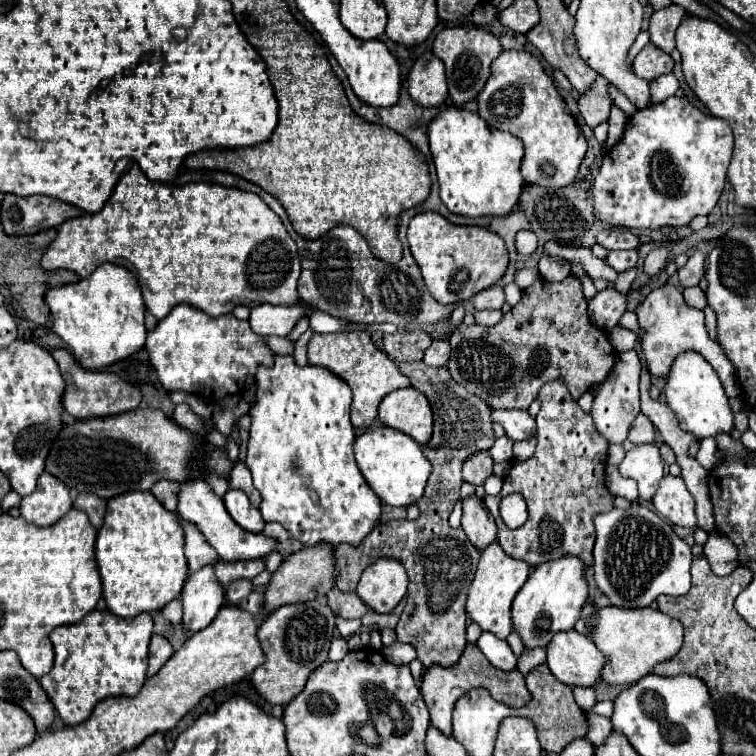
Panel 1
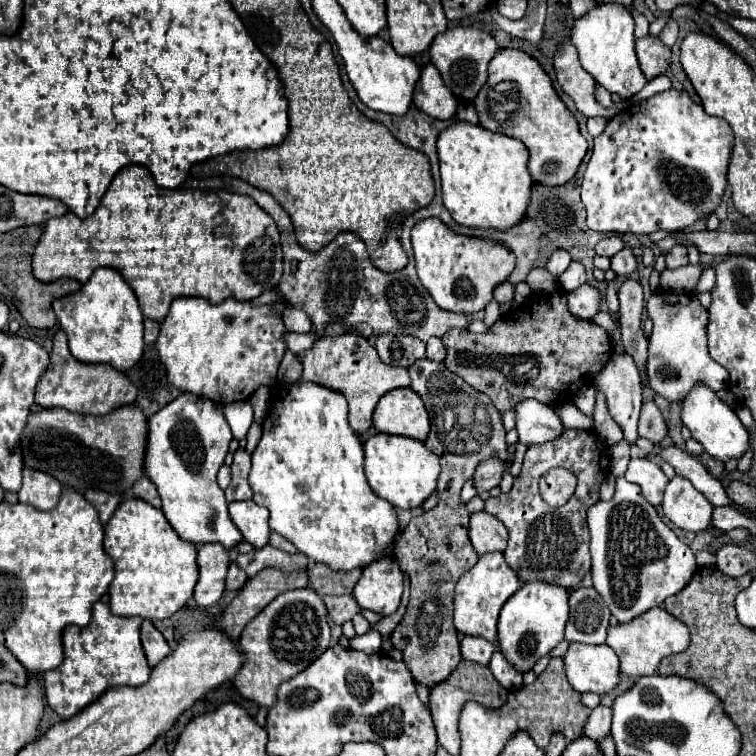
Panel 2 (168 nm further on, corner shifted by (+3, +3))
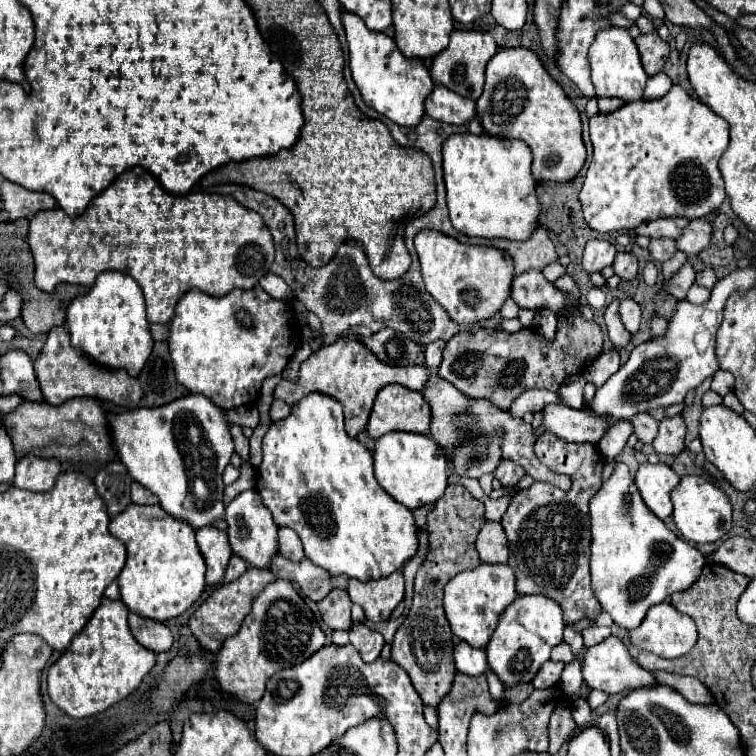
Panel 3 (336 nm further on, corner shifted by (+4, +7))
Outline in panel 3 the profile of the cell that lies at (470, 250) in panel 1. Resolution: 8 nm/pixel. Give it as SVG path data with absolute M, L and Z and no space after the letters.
M425 231L417 233L415 237L415 249L421 261L421 273L425 279L427 291L433 295L433 299L449 313L449 317L459 325L479 325L483 319L491 319L495 313L499 313L501 305L511 295L511 283L513 283L513 261L507 257L507 253L497 251L493 247L485 245L463 245L455 241L453 237L445 237L443 233Z

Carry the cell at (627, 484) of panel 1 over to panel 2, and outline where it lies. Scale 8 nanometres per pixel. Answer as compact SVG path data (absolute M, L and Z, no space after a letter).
M616 479L616 493L610 501L598 501L588 511L590 555L594 589L602 595L610 613L626 623L640 613L658 607L666 597L676 595L698 569L694 553L644 501L636 483Z

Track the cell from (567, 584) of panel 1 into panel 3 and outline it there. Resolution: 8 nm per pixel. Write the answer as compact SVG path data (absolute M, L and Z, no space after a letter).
M519 595L499 619L499 625L485 647L489 669L505 687L531 683L539 667L549 659L551 649L563 641L563 615L559 603L543 595Z

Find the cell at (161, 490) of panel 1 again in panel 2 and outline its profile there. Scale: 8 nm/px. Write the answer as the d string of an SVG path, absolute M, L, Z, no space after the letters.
M142 477L140 481L136 481L136 485L132 487L132 495L148 501L148 503L154 505L154 507L160 507L160 503L162 503L162 501L160 501L160 495L158 495L158 491L156 491L156 485L154 485L148 477Z

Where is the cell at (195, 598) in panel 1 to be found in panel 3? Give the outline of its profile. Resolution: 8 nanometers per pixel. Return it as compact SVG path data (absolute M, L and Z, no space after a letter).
M207 525L195 531L197 533L197 545L205 557L207 563L207 585L215 585L223 579L227 563L231 559L231 547L227 545L227 533Z

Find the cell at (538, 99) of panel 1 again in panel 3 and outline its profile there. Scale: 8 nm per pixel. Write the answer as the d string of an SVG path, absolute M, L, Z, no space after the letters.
M525 47L499 49L487 63L483 95L477 99L477 119L485 133L521 139L533 151L535 181L571 181L585 163L581 117L561 85L547 73L539 57Z

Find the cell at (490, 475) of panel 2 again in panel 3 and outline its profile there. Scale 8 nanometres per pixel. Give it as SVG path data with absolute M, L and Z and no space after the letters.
M503 459L503 461L499 463L499 469L497 469L493 475L501 481L501 485L505 485L505 487L515 487L515 485L523 479L525 469L523 469L521 465L513 463L513 461Z

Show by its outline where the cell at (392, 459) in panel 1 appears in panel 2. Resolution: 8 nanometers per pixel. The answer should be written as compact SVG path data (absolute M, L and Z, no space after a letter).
M376 433L364 443L364 473L372 491L400 509L420 507L436 489L436 479L440 473L440 461L436 453L428 451L422 441Z

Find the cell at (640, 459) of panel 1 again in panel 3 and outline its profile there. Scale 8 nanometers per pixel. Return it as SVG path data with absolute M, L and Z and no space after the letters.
M645 463L639 467L635 475L635 485L641 493L643 503L655 513L661 521L665 521L673 513L671 491L679 485L681 477L665 463Z

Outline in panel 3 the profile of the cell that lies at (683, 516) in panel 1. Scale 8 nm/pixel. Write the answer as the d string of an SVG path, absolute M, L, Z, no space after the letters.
M683 477L681 485L677 485L671 493L673 499L673 521L677 525L677 529L681 531L681 535L687 541L693 543L715 543L719 541L725 533L729 533L733 519L731 519L731 501L729 497L715 487L713 483L709 483L703 477Z

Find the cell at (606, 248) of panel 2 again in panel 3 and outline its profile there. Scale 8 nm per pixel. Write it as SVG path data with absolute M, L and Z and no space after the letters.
M593 239L587 241L585 251L583 251L583 269L585 273L595 273L601 271L607 265L613 265L617 249L609 243L609 241L601 241L601 239Z

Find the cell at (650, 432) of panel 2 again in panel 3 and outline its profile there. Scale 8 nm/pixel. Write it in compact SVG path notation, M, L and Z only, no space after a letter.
M683 415L665 417L659 423L659 433L653 441L653 449L663 455L679 455L685 449L685 419Z

